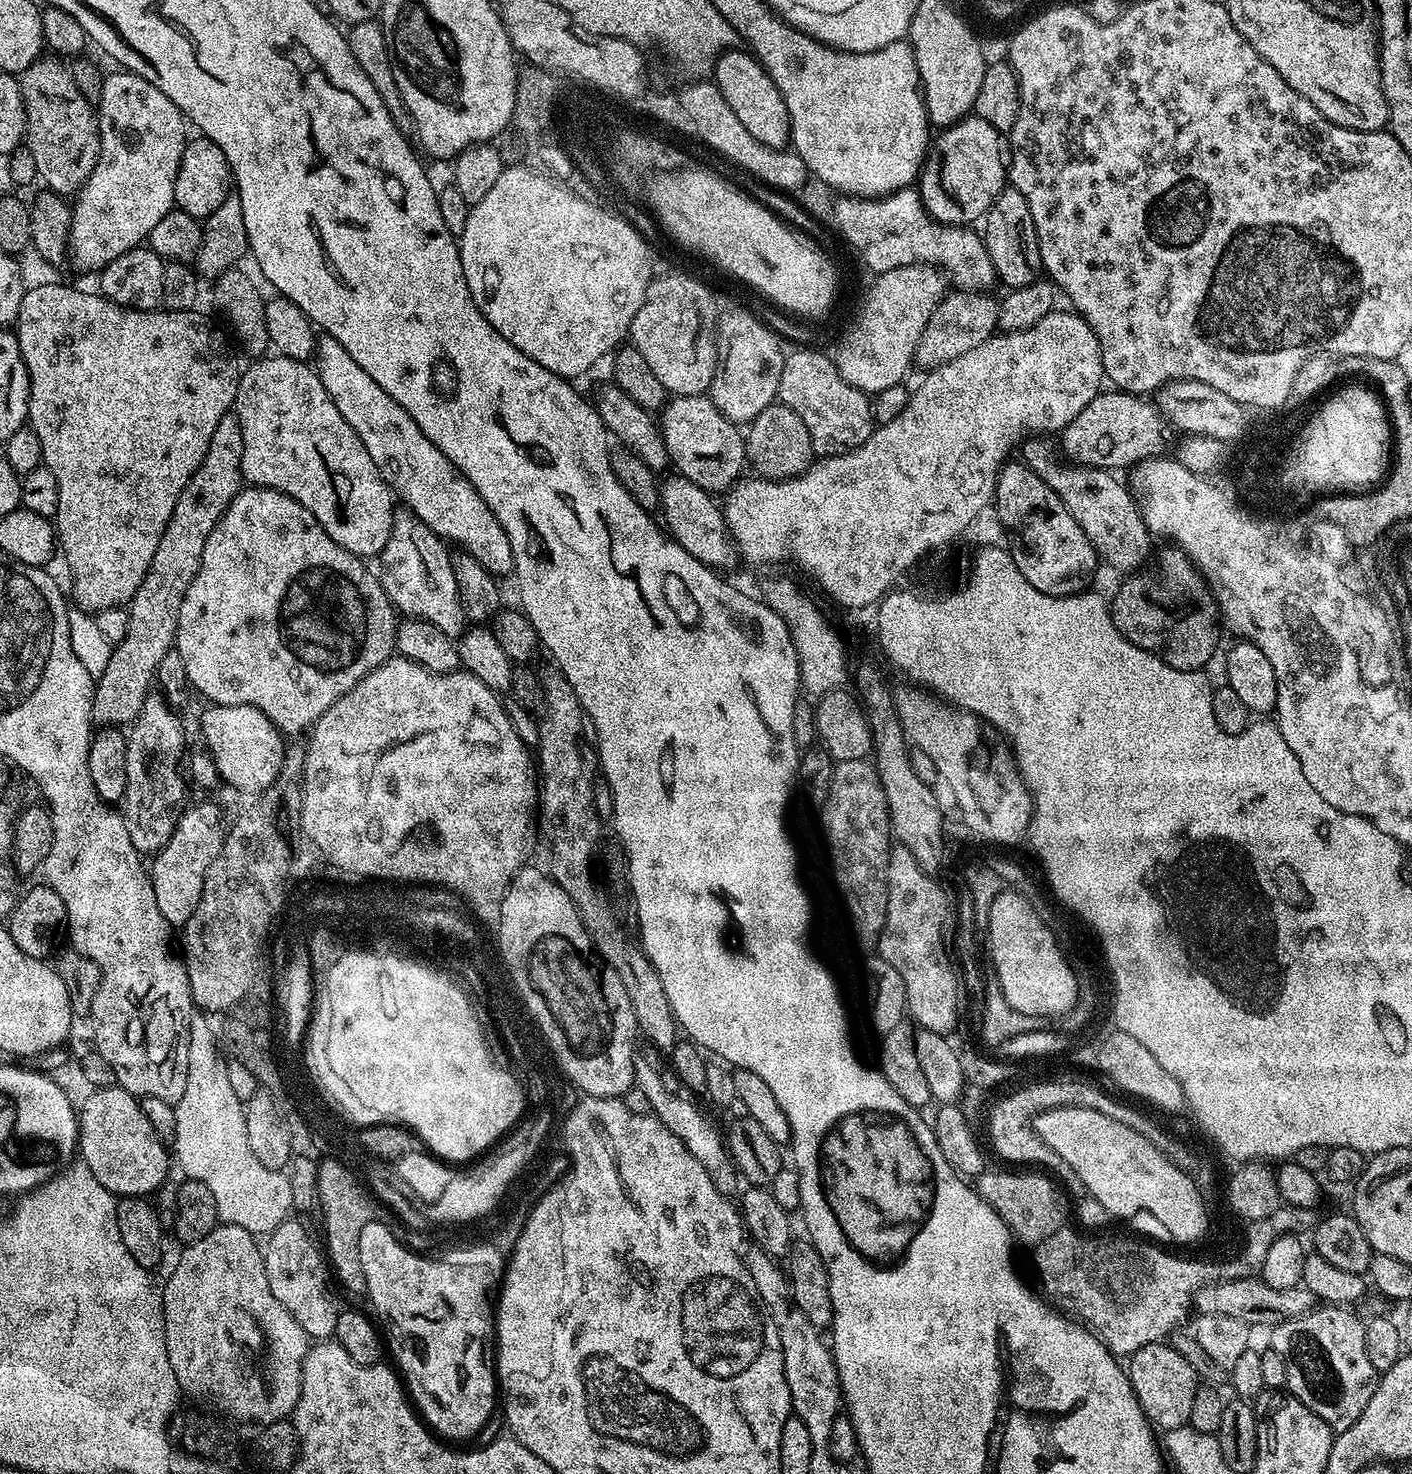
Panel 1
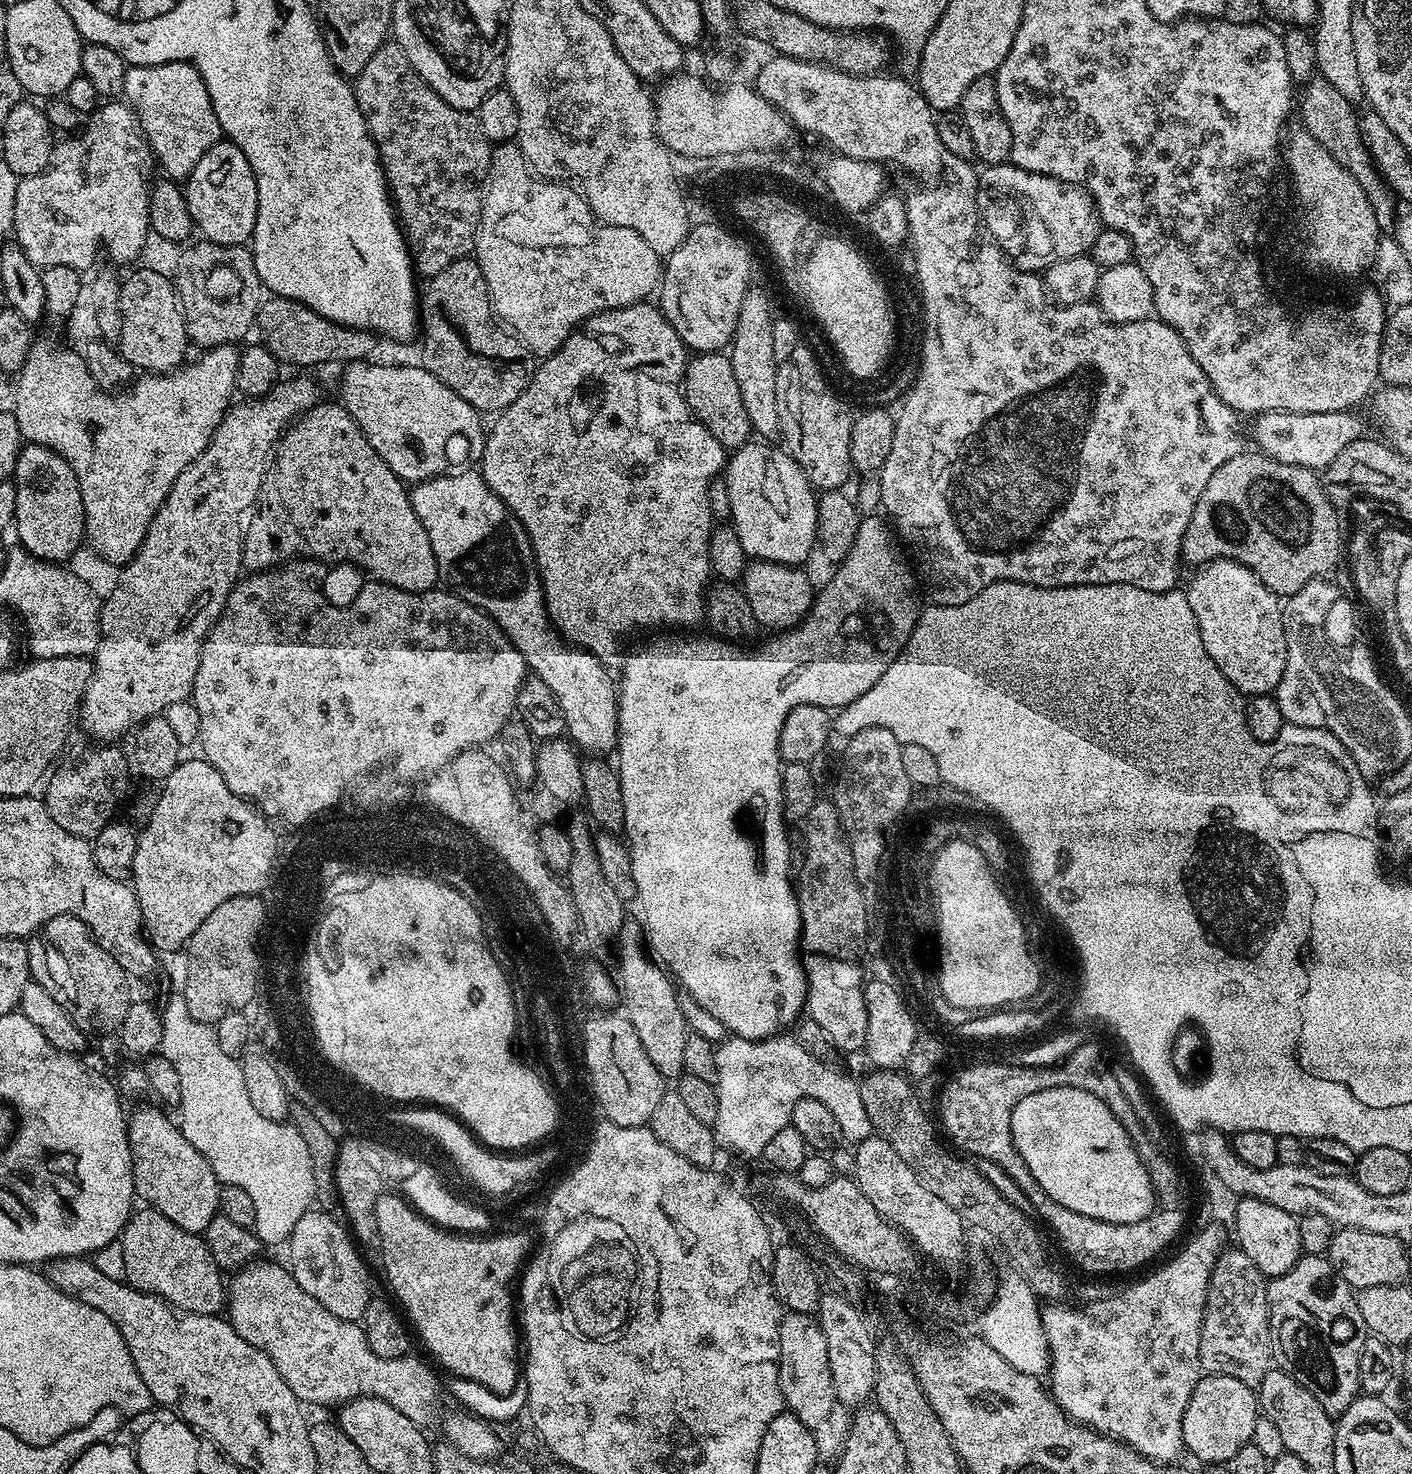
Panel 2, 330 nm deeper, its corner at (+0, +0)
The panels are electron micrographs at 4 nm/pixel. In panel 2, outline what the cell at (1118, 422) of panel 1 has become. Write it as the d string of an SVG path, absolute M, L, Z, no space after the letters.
M1355 411L1346 412L1261 412L1252 424L1255 447L1278 462L1325 470L1342 450L1364 436L1364 424Z

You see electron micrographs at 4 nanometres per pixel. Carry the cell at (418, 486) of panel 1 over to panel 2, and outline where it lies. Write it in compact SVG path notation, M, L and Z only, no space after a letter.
M479 471L448 475L441 474L431 480L421 480L413 483L410 488L414 514L418 514L418 522L422 522L426 538L430 538L430 550L434 550L440 571L439 579L443 583L445 580L448 583L445 585L463 596L466 602L470 602L475 608L481 608L502 628L508 641L522 654L527 671L542 678L542 682L550 686L554 698L558 698L558 706L562 706L566 732L571 743L581 753L586 752L584 754L611 753L616 746L620 705L618 684L614 676L612 680L608 673L609 665L594 654L569 644L548 619L548 608L544 605L544 586L540 582L540 570L536 556L532 553L528 532L522 522L518 522L518 518L509 513L498 494L489 490L483 475Z

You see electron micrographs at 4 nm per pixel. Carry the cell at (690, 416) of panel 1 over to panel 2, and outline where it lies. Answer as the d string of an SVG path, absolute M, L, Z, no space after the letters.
M749 442L740 445L727 457L726 467L722 473L724 492L728 495L728 512L732 515L730 527L738 534L742 542L745 557L752 560L769 560L775 564L800 566L804 559L817 547L816 506L817 493L814 491L804 471L792 461L787 454L779 456L767 448L767 443Z

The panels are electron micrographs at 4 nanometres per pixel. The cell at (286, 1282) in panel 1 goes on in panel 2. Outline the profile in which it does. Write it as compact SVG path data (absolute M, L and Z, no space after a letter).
M309 1210L302 1214L286 1245L286 1264L298 1286L302 1286L310 1298L318 1298L318 1302L322 1302L330 1314L338 1314L338 1318L343 1320L360 1322L363 1321L366 1306L374 1299L372 1280L360 1257L361 1249L349 1229L339 1219L336 1221L336 1218L331 1212L319 1210Z

